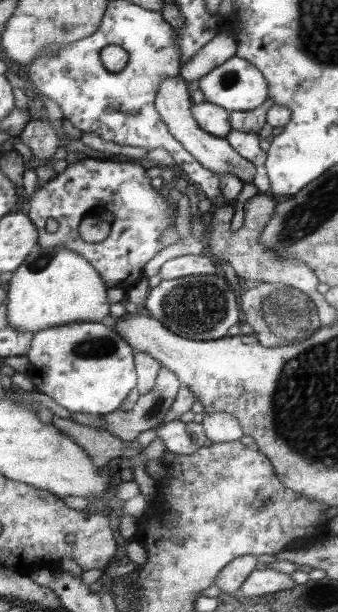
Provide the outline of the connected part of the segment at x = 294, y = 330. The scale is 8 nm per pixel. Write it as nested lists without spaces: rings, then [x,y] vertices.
[[[261,283],[247,291],[240,292],[240,306],[245,313],[247,322],[254,330],[253,334],[265,347],[287,346],[307,340],[320,327],[322,321],[318,318],[317,307],[307,298],[303,291],[295,290],[294,287],[281,283]]]

